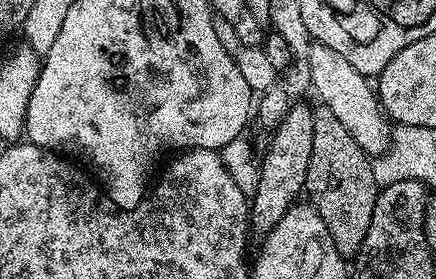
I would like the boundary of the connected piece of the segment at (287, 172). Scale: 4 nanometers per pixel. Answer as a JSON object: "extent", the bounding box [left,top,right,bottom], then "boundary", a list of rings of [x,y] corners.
{"extent":[249,101,313,237],"boundary":[[[307,101],[295,103],[289,113],[273,129],[271,148],[261,155],[258,164],[259,180],[254,195],[249,199],[252,236],[266,237],[277,221],[304,194],[309,173],[309,157],[313,157],[313,107]]]}

